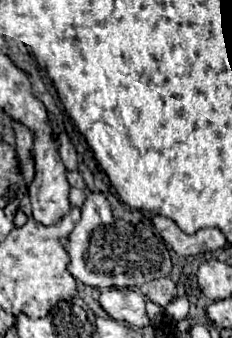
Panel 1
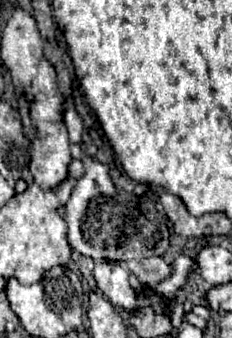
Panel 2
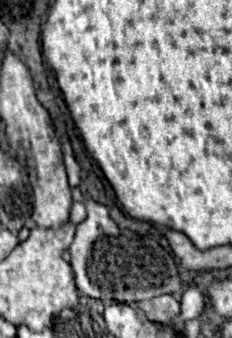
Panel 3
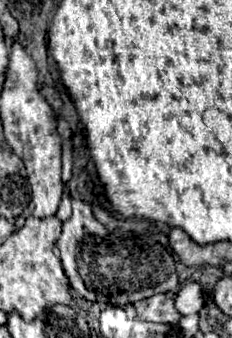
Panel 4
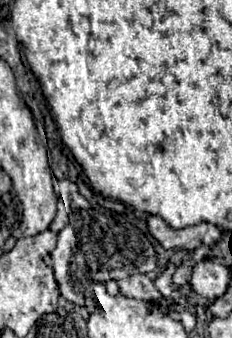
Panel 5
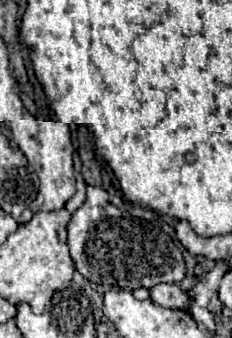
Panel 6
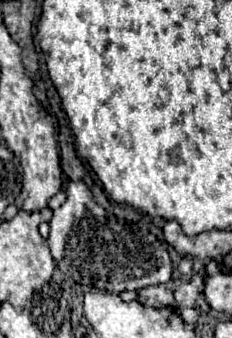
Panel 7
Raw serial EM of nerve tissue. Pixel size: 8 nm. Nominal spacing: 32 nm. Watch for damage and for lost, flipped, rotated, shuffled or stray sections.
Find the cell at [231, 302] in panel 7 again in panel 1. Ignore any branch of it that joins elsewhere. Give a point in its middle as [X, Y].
[218, 280]

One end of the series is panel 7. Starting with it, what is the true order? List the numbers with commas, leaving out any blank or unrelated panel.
7, 6, 5, 4, 3, 2, 1

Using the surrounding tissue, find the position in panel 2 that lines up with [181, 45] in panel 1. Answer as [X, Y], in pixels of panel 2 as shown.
[225, 41]

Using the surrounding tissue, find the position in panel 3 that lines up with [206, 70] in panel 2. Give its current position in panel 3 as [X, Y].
[201, 104]

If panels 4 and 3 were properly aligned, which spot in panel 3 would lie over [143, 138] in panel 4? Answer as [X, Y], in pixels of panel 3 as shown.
[144, 138]

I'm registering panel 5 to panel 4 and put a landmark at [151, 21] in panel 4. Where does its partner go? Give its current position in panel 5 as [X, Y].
[150, 29]

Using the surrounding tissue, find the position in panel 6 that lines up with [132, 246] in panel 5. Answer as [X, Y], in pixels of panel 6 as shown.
[159, 252]

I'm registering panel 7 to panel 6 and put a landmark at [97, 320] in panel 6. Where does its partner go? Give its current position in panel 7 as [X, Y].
[75, 322]

